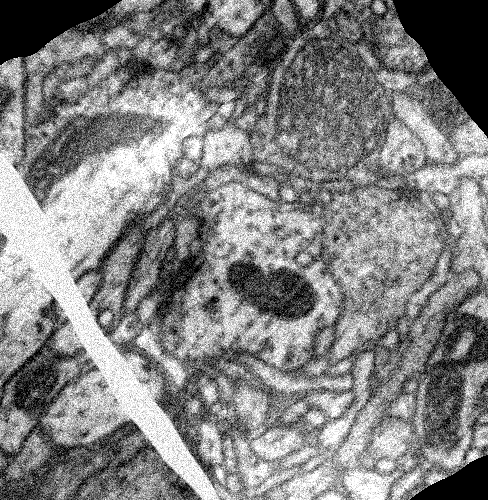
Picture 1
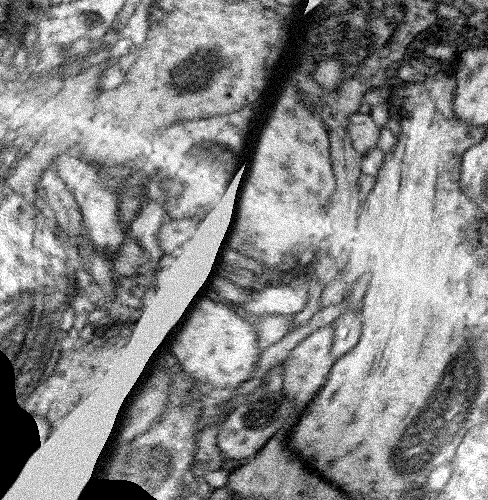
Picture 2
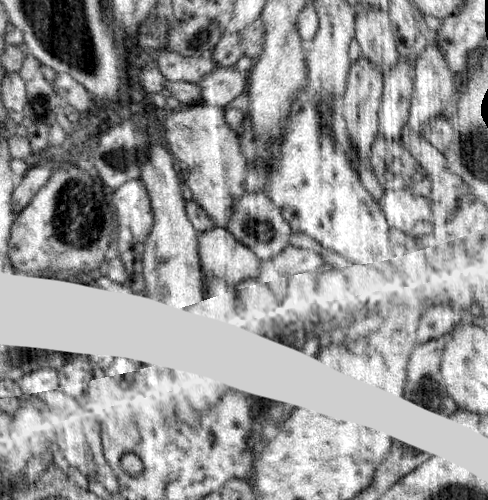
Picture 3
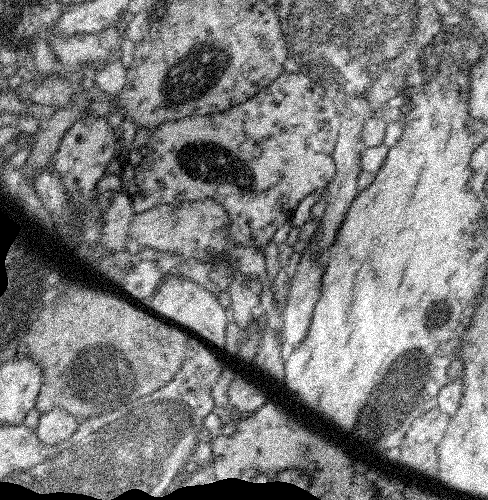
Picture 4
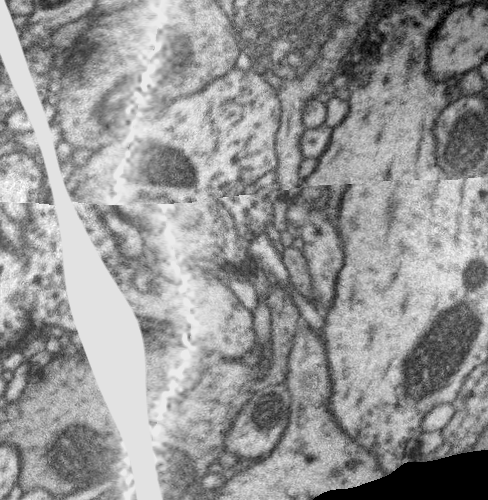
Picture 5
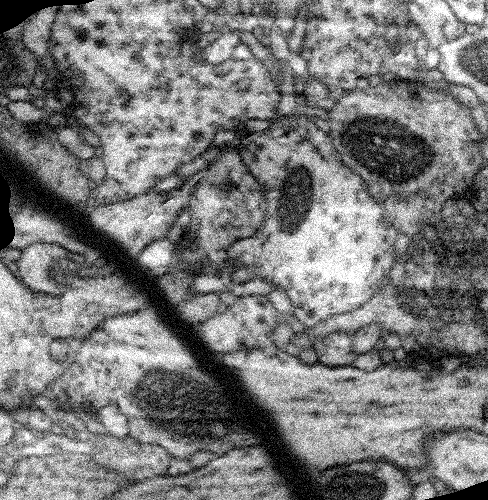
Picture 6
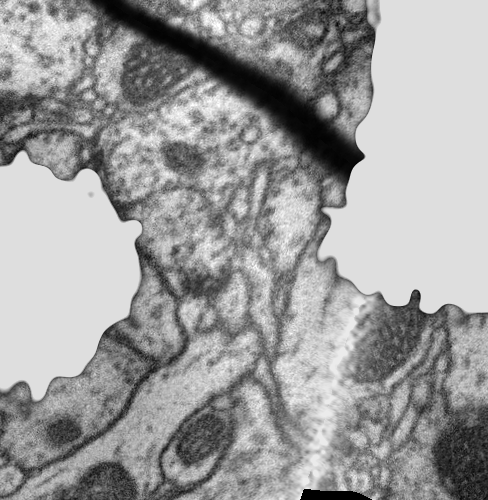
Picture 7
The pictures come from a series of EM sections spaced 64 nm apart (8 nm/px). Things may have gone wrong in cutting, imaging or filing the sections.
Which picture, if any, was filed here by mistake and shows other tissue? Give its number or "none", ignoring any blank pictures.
3

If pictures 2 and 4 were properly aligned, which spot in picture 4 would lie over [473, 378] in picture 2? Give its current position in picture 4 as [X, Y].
[424, 368]

